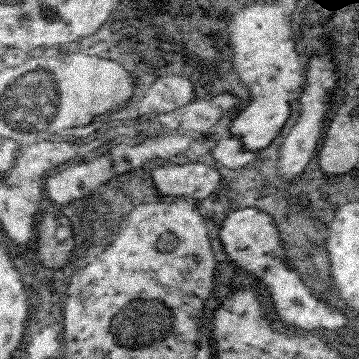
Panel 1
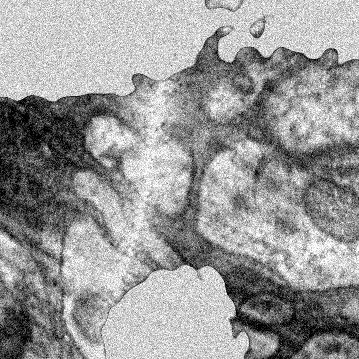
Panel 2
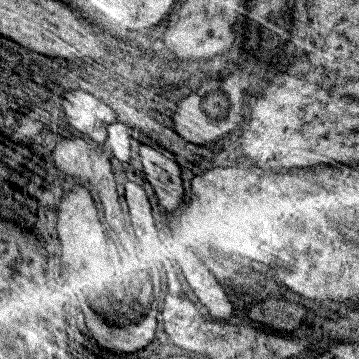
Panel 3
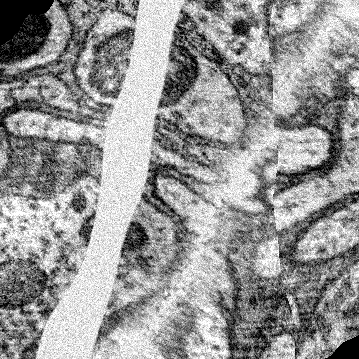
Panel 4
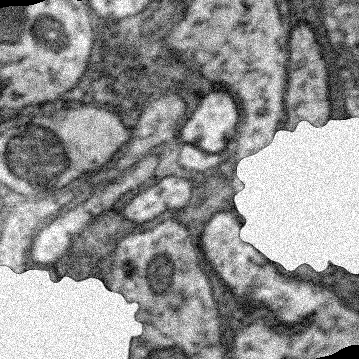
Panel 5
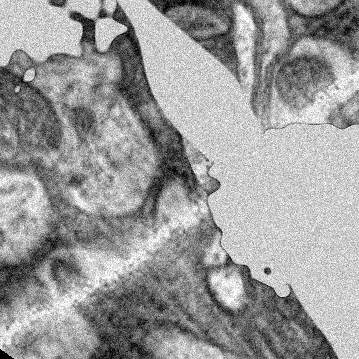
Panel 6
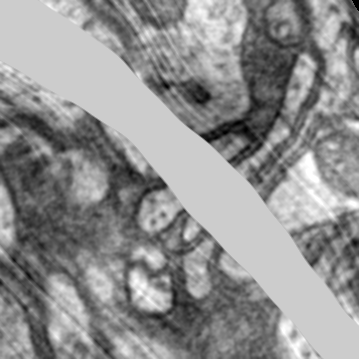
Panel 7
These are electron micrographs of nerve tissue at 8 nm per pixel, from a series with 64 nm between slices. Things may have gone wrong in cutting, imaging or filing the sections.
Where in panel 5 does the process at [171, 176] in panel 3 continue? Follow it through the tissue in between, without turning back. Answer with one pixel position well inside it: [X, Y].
[174, 192]

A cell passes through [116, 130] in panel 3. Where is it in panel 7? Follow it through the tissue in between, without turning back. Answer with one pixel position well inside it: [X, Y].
[151, 257]

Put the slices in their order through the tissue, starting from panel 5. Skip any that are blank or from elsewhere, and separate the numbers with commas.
5, 4, 1, 7, 2, 6, 3

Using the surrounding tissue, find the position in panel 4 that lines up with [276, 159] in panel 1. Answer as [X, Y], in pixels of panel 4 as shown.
[283, 191]

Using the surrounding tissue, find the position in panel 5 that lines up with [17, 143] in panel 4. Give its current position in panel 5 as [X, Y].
[60, 265]

